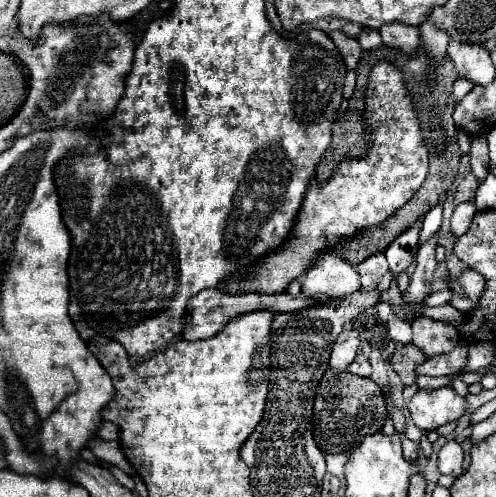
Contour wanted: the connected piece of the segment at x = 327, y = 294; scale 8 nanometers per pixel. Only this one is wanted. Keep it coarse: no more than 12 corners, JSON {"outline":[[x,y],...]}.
{"outline":[[326,254],[302,278],[308,298],[358,292],[358,272]]}

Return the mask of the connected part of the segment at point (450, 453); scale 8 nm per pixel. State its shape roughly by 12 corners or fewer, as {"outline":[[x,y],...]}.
{"outline":[[454,440],[438,452],[442,474],[460,476],[464,450]]}

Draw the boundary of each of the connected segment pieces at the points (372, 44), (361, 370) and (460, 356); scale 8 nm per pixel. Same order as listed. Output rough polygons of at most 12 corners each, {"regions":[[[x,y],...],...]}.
{"regions":[[[362,28],[358,42],[364,50],[382,44],[376,28]],[[362,354],[348,366],[352,374],[370,376],[372,366]],[[468,344],[428,358],[416,368],[426,376],[462,374]]]}

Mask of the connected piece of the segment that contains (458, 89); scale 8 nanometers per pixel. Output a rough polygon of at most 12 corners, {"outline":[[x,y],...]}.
{"outline":[[458,76],[454,82],[454,96],[460,100],[474,88],[474,82]]}

